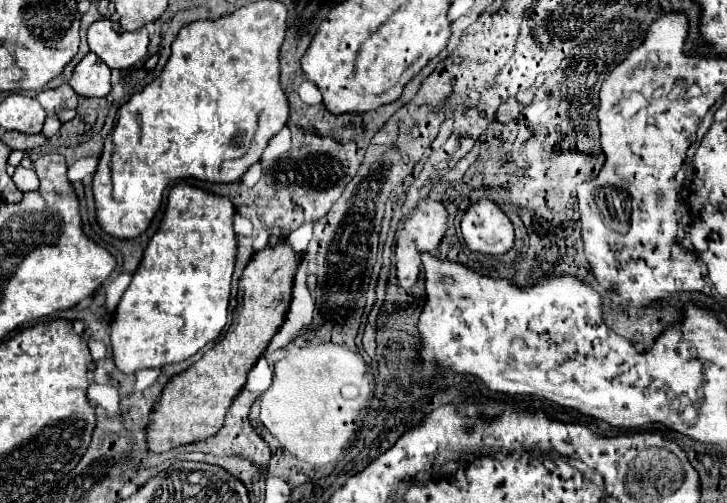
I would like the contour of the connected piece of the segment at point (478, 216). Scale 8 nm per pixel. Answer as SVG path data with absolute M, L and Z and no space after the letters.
M489 198L471 204L461 220L461 234L471 252L503 256L513 248L513 224Z

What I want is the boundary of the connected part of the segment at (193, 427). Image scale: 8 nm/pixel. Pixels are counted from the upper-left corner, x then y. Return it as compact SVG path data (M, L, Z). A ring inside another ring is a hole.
M285 236L271 240L263 250L253 254L243 270L239 282L239 304L223 340L217 342L211 352L205 352L203 358L191 368L173 376L163 388L161 402L155 406L147 428L151 452L167 452L183 444L205 440L219 432L231 402L247 382L249 370L255 366L285 320L299 260L301 254L285 242Z

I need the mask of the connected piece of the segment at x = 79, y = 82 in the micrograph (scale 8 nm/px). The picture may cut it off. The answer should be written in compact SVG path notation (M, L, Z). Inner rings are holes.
M89 52L77 64L69 84L79 96L103 98L111 92L111 70L103 60L99 60L93 52Z

